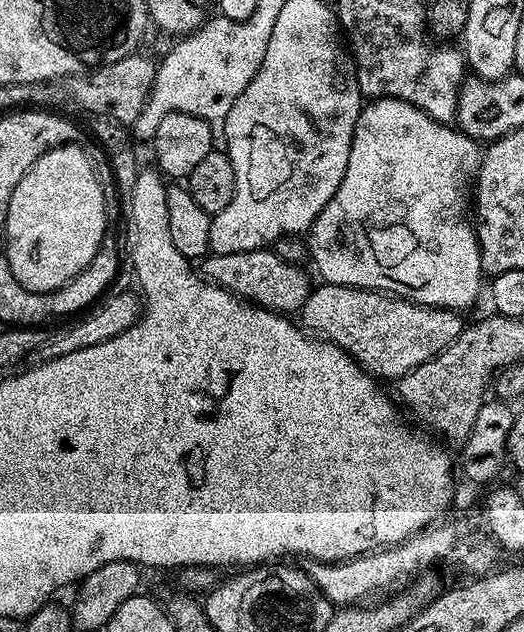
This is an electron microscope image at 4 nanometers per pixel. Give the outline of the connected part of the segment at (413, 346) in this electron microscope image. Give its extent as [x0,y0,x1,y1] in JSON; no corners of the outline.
[298,284,466,380]

